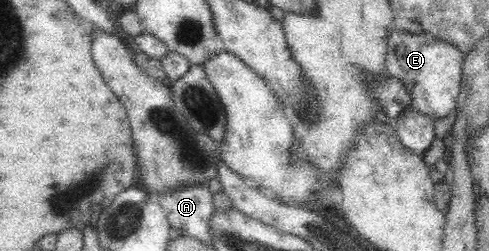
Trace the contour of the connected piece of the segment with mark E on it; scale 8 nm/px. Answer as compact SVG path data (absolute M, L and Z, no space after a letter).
M390 27L386 64L389 77L399 81L410 94L414 109L433 120L454 114L463 75L463 55L455 45L439 41L429 33L410 34Z

